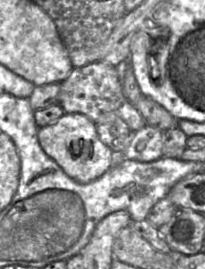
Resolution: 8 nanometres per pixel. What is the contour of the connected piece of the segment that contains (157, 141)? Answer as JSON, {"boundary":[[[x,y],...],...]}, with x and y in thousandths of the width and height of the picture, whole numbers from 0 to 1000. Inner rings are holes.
{"boundary":[[[707,465],[644,498],[600,572],[620,595],[673,602],[741,602],[800,584],[795,487]]]}

